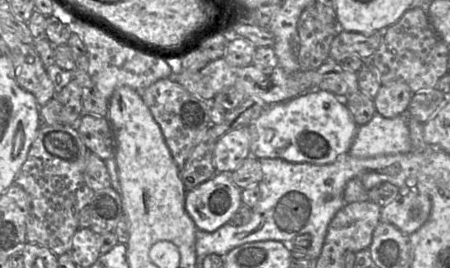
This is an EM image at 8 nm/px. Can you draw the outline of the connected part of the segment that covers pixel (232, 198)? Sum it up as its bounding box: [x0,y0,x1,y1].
[185,172,242,232]

